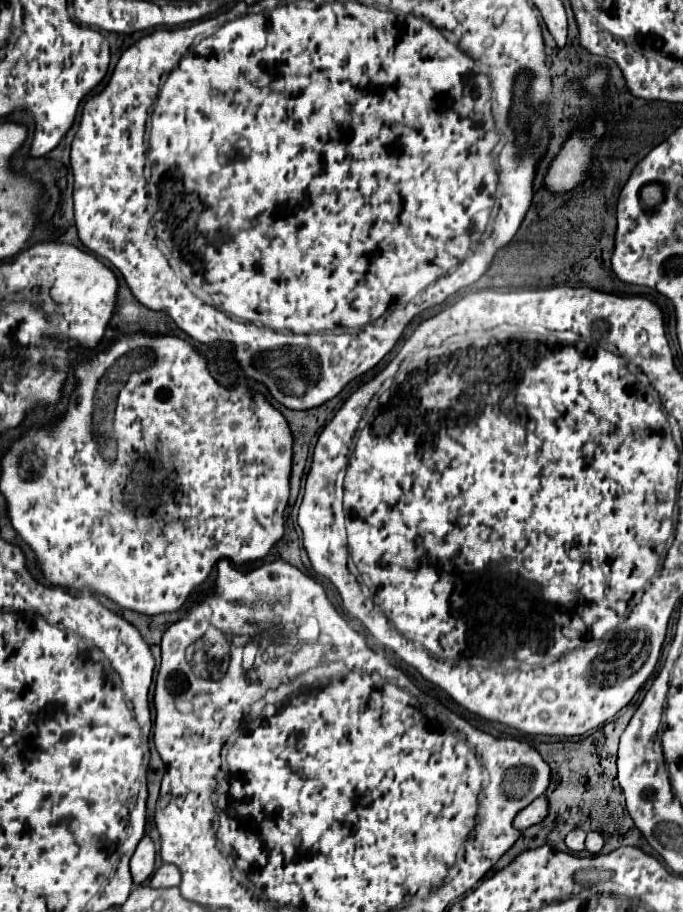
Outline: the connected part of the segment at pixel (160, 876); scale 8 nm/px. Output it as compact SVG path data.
M161 864L161 868L151 878L151 884L155 888L177 886L179 882L181 882L181 872L179 872L179 868L175 868L175 864Z

